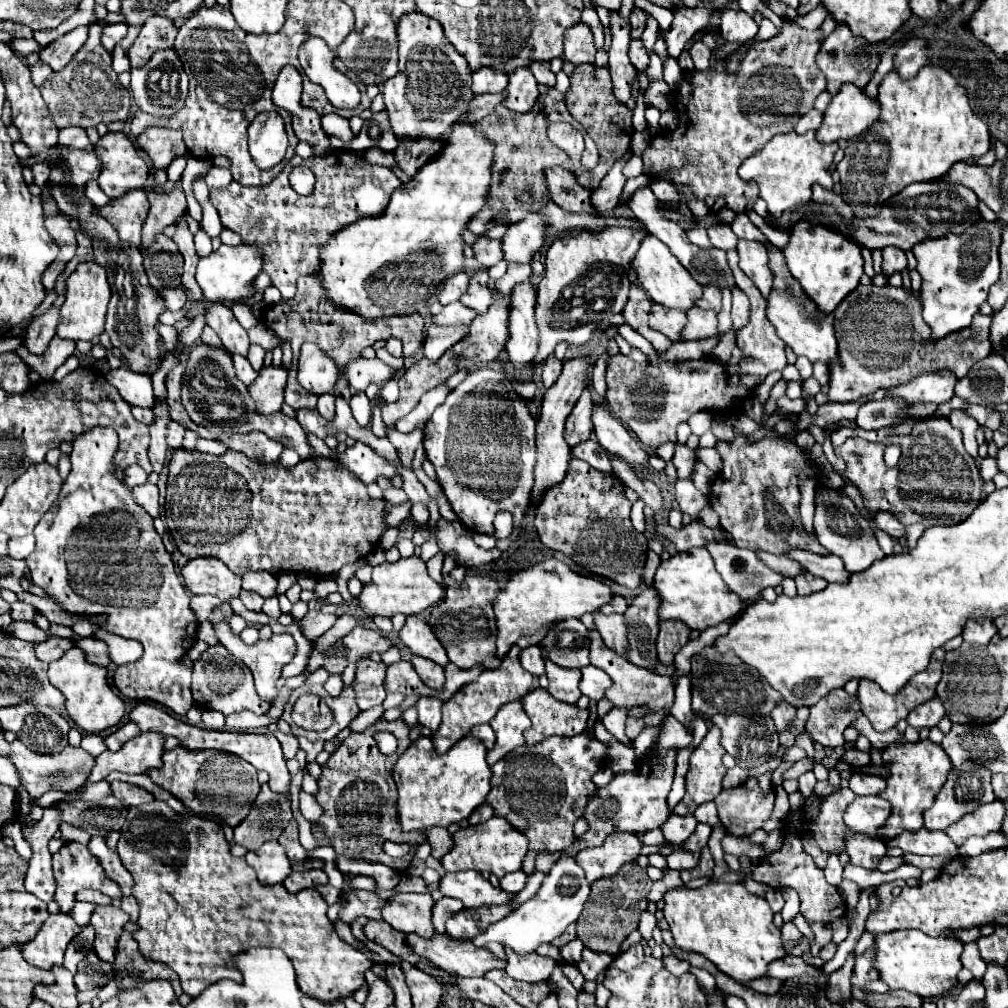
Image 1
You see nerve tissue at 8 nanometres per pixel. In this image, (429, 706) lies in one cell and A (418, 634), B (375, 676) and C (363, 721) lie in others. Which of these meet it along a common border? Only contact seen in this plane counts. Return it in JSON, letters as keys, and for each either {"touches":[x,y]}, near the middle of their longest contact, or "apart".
{"A":"apart","B":"apart","C":"apart"}

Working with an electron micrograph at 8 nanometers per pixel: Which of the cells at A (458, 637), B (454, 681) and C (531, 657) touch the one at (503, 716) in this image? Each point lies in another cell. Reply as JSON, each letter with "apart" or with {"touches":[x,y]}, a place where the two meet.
{"A":"apart","B":"apart","C":"apart"}

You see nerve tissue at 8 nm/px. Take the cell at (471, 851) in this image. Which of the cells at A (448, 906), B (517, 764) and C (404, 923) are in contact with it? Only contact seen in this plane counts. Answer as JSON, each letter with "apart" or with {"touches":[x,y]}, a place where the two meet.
{"A":"apart","B":{"touches":[517,830]},"C":"apart"}

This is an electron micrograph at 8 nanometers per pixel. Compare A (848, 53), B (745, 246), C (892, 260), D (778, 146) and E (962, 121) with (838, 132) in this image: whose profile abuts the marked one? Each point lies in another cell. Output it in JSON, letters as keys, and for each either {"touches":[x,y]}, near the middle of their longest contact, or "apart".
{"A":{"touches":[845,83]},"B":"apart","C":"apart","D":{"touches":[821,142]},"E":{"touches":[871,123]}}

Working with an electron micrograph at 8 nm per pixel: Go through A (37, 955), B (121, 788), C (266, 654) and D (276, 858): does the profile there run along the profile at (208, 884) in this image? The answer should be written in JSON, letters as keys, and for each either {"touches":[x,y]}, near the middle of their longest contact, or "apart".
{"A":"apart","B":{"touches":[144,803]},"C":"apart","D":{"touches":[257,877]}}

